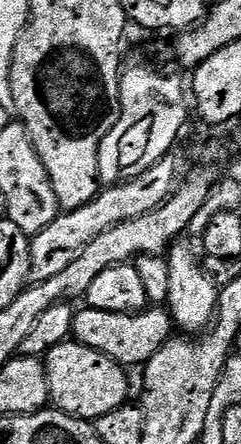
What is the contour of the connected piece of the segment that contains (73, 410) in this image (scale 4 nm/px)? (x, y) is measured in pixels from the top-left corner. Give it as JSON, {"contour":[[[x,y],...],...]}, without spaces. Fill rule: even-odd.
{"contour":[[[77,342],[57,344],[44,357],[50,399],[59,412],[77,416],[80,420],[95,421],[108,410],[116,410],[127,403],[130,392],[130,380],[126,377],[127,369],[112,358],[92,350]]]}

